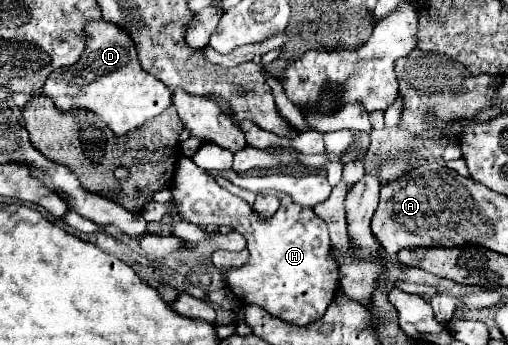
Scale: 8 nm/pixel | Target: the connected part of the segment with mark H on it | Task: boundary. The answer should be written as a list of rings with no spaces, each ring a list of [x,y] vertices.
[[[185,155],[177,159],[171,193],[171,203],[149,203],[143,209],[143,217],[147,221],[161,221],[167,213],[175,211],[189,223],[230,226],[245,235],[249,263],[235,269],[223,269],[229,289],[245,305],[259,305],[271,315],[295,325],[309,325],[325,315],[333,301],[333,267],[339,265],[331,253],[325,221],[319,219],[313,209],[293,203],[289,207],[279,207],[273,217],[261,219],[247,201],[219,187],[213,177]]]

